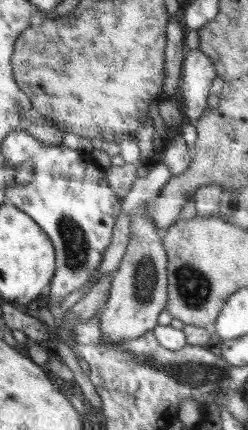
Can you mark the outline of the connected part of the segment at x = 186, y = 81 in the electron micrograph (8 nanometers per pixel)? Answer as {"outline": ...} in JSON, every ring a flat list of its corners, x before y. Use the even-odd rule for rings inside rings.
{"outline":[[188,50,181,71,178,88,183,114,191,123,196,123,208,109,206,100,210,96,212,80,218,76,215,62,203,50]]}

